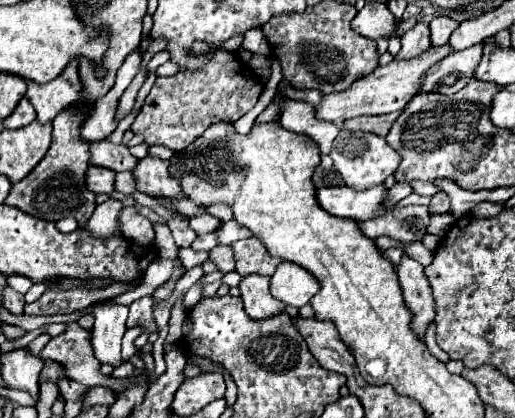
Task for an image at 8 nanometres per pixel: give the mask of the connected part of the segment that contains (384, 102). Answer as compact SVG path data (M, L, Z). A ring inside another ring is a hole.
M446 44L440 48L430 48L410 60L394 58L386 66L376 66L370 74L358 78L348 90L324 94L320 104L316 106L316 118L326 120L326 122L338 122L340 118L350 120L356 116L390 114L394 110L402 110L412 100L414 88L418 88L418 80L422 80L422 72L426 72L426 68L430 68L430 64L436 64L438 60L442 60L442 56L448 56L448 54L450 54L450 46Z

